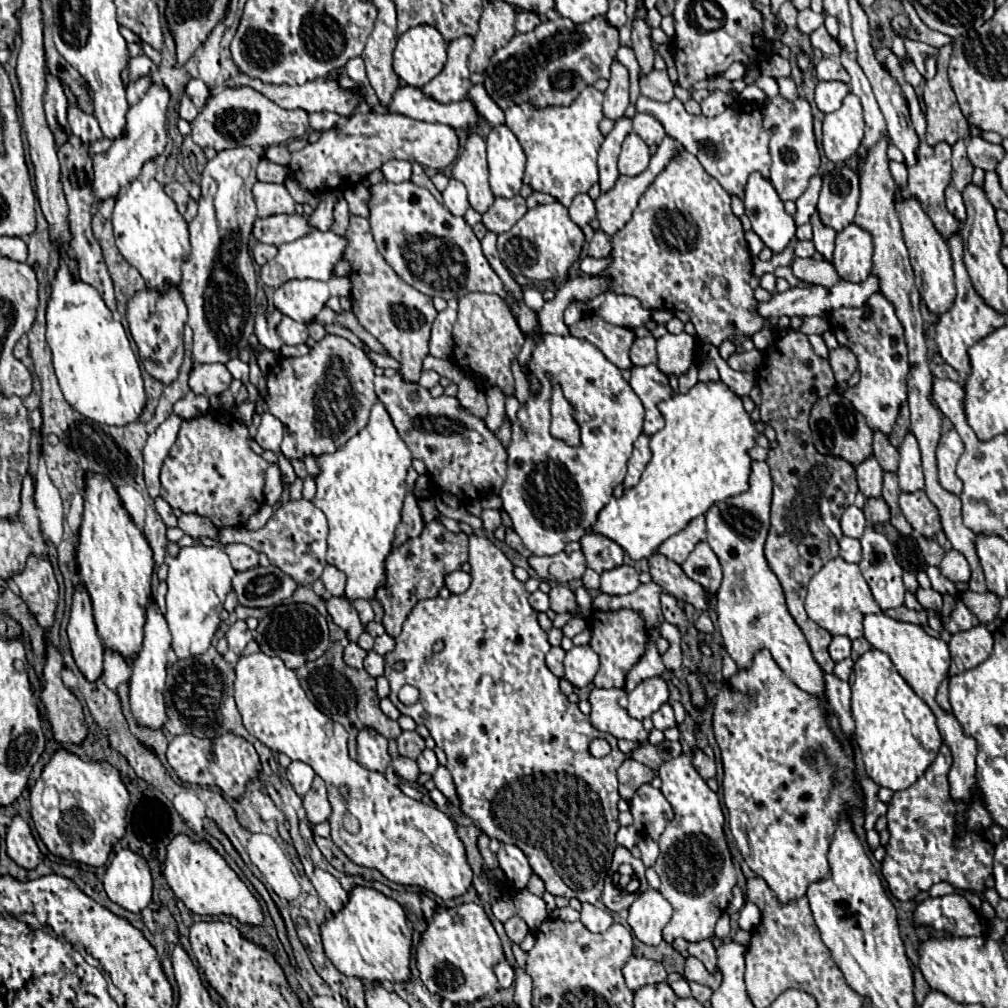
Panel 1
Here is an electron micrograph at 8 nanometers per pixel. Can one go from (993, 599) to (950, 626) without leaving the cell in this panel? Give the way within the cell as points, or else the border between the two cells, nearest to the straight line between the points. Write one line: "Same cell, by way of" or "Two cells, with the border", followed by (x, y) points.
Two cells, with the border (958, 597), (975, 614), (980, 623)

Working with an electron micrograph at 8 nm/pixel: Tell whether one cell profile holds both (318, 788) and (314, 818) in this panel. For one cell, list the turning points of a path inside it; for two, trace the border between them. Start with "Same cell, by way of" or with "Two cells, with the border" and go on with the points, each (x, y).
Same cell, by way of (322, 806)

